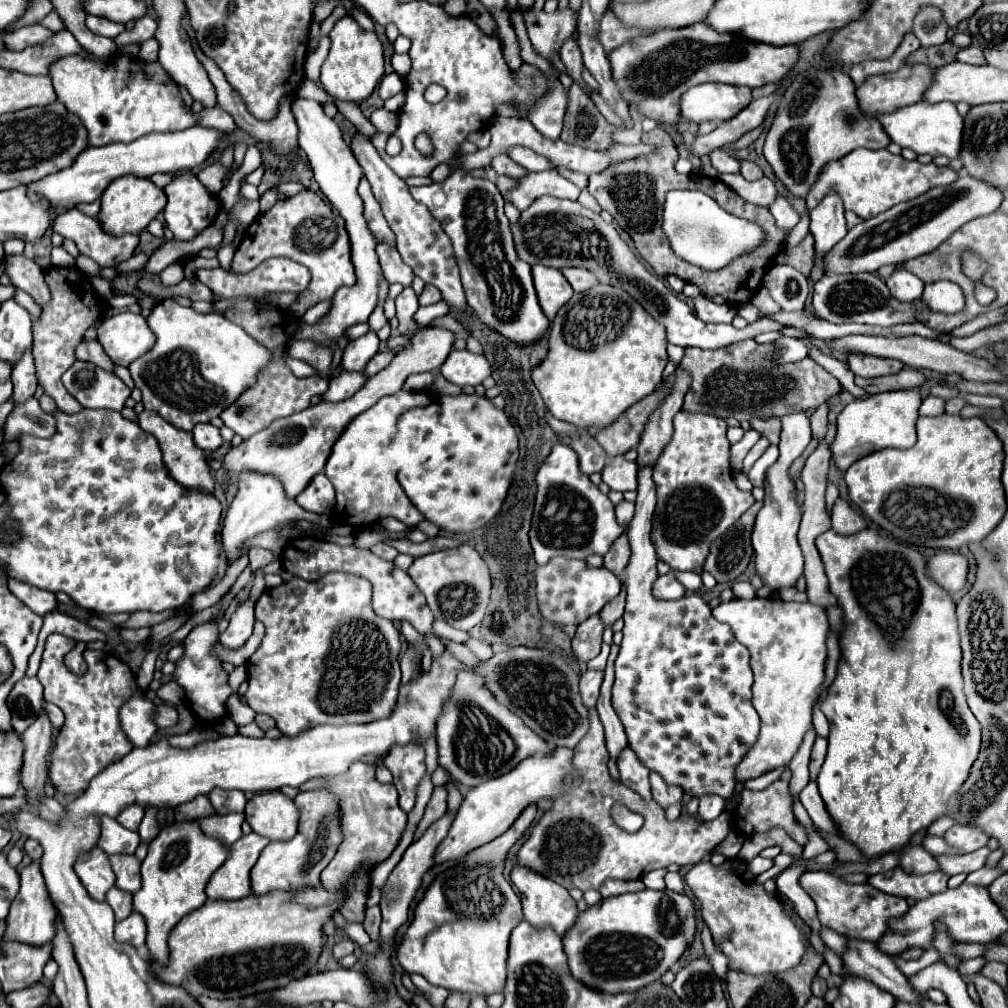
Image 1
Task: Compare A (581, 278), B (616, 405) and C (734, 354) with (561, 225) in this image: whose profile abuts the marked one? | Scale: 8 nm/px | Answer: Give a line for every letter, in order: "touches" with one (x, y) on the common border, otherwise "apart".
A: touches (583, 268)
B: touches (641, 306)
C: touches (720, 346)

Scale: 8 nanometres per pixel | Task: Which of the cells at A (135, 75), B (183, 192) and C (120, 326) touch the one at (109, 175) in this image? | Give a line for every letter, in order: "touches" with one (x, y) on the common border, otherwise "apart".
A: touches (143, 134)
B: touches (185, 171)
C: apart

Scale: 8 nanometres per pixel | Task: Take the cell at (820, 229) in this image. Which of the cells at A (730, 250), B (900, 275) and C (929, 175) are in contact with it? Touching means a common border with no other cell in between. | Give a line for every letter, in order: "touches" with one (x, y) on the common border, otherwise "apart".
A: apart
B: apart
C: touches (827, 193)

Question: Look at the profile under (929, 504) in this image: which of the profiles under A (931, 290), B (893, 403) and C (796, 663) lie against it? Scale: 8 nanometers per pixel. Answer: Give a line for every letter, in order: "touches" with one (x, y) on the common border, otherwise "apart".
A: apart
B: touches (889, 447)
C: apart

